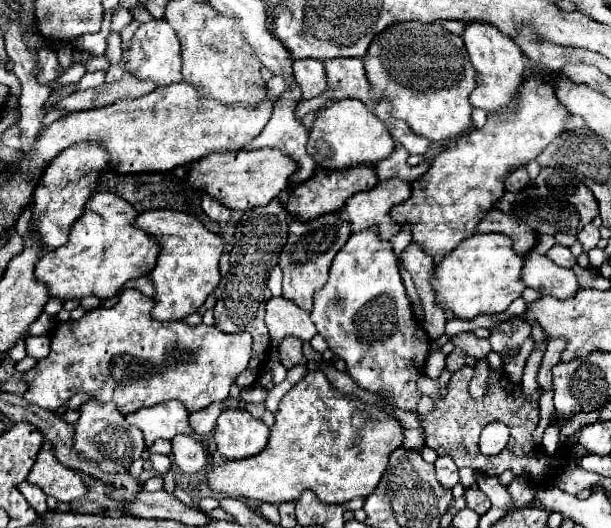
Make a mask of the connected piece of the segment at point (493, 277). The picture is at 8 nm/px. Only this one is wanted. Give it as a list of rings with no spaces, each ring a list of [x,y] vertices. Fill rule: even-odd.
[[[475,234],[463,244],[459,244],[449,256],[443,258],[443,262],[435,268],[433,274],[433,286],[437,292],[437,300],[445,310],[451,310],[459,318],[475,318],[481,314],[497,314],[505,312],[507,306],[523,294],[527,288],[525,282],[521,280],[521,270],[525,264],[525,256],[513,252],[513,242],[507,234]]]

